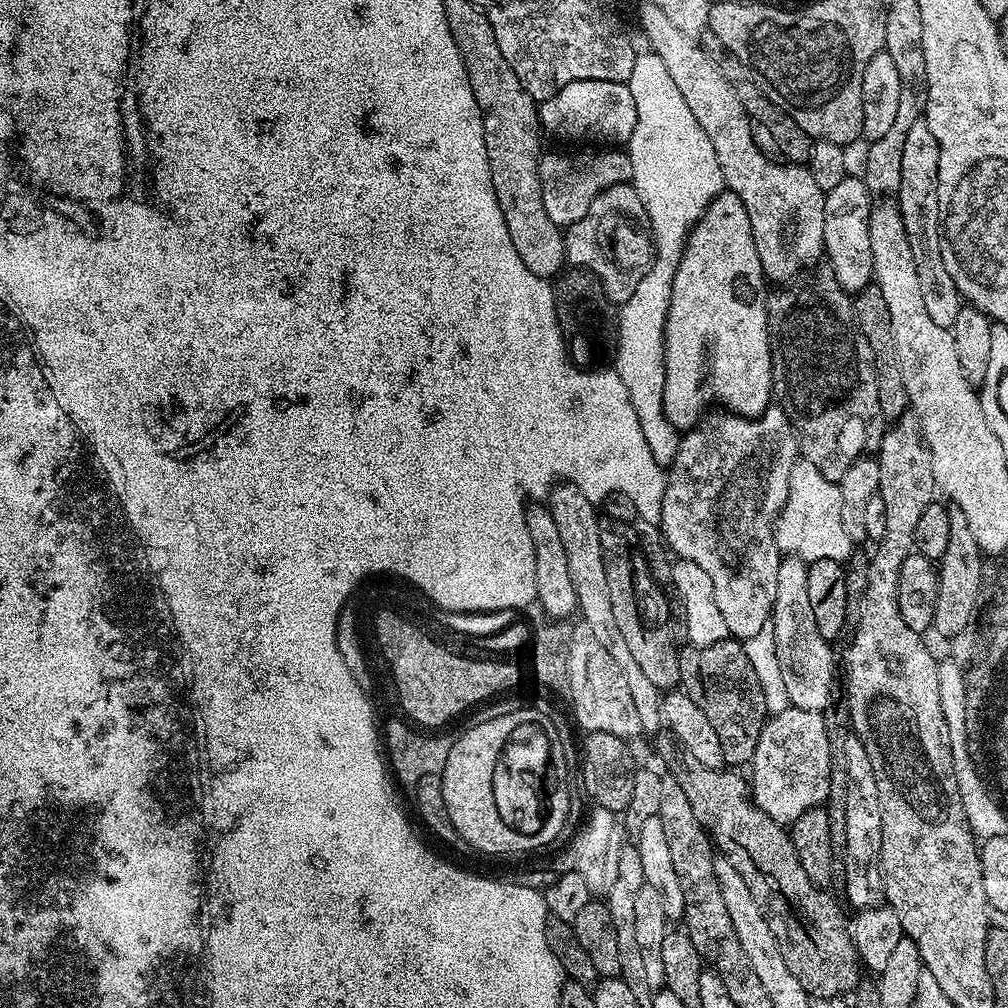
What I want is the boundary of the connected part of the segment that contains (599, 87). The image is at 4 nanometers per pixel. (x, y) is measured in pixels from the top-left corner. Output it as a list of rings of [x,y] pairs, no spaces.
[[[575,80],[549,100],[539,101],[540,127],[560,140],[601,140],[604,146],[624,146],[634,134],[638,110],[625,82]]]

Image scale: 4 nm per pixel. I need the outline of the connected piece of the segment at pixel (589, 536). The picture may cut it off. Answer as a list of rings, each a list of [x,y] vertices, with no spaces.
[[[560,482],[549,491],[546,497],[546,507],[552,515],[554,526],[558,526],[558,535],[562,537],[562,546],[566,546],[566,558],[570,566],[570,578],[574,582],[576,602],[582,622],[594,630],[598,642],[610,650],[614,662],[618,662],[618,670],[626,674],[626,682],[630,682],[630,694],[634,697],[634,707],[638,710],[638,722],[641,733],[656,734],[661,731],[662,721],[660,718],[661,689],[655,688],[642,674],[642,669],[634,663],[634,657],[626,646],[626,641],[618,631],[614,622],[614,609],[610,606],[610,590],[606,590],[606,568],[600,555],[600,525],[601,517],[598,508],[593,501],[588,500],[584,494],[567,482]]]

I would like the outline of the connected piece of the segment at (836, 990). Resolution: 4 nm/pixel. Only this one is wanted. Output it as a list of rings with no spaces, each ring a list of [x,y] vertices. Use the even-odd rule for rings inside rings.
[[[667,730],[661,731],[655,740],[656,752],[660,755],[661,762],[668,767],[665,768],[667,775],[672,776],[678,786],[682,786],[682,791],[694,810],[694,818],[698,818],[701,826],[708,831],[719,855],[728,856],[734,870],[742,874],[750,895],[754,897],[754,902],[758,902],[758,910],[762,910],[774,938],[778,938],[778,946],[782,950],[782,958],[786,958],[786,966],[790,966],[790,974],[794,974],[794,978],[798,978],[798,982],[802,982],[802,986],[808,991],[809,997],[817,1001],[832,1000],[835,996],[847,997],[855,992],[862,979],[862,965],[848,933],[849,917],[844,916],[840,909],[839,899],[836,901],[828,890],[810,882],[806,870],[802,870],[802,862],[798,862],[798,850],[794,850],[789,829],[770,818],[770,814],[766,814],[755,804],[749,781],[745,777],[743,780],[736,773],[739,771],[702,766],[702,762],[698,762],[698,758],[694,758],[694,754],[690,754],[690,750],[686,750],[686,746],[682,746],[682,742],[678,742],[678,738]]]

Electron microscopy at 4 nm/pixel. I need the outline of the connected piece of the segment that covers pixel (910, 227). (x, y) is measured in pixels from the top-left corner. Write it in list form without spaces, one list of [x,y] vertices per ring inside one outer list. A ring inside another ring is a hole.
[[[921,119],[914,122],[910,134],[906,134],[906,146],[902,149],[902,178],[898,203],[902,222],[906,226],[906,238],[910,238],[910,250],[914,254],[914,266],[918,270],[918,282],[922,282],[922,298],[934,326],[952,329],[954,318],[962,307],[962,297],[954,278],[942,262],[940,249],[940,211],[938,210],[938,142],[930,134],[930,126]]]

